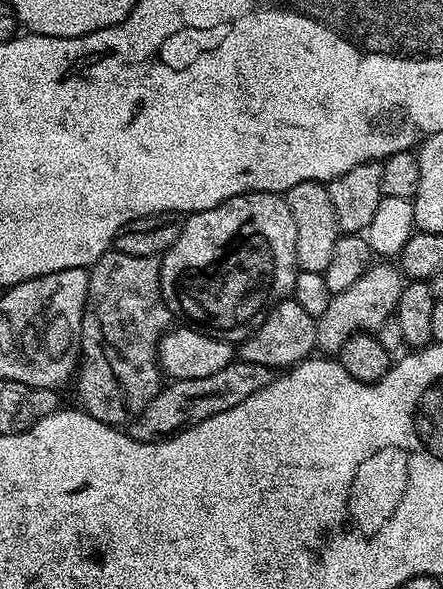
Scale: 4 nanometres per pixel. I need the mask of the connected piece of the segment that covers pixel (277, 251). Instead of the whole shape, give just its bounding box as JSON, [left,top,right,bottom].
[159,192,297,342]

